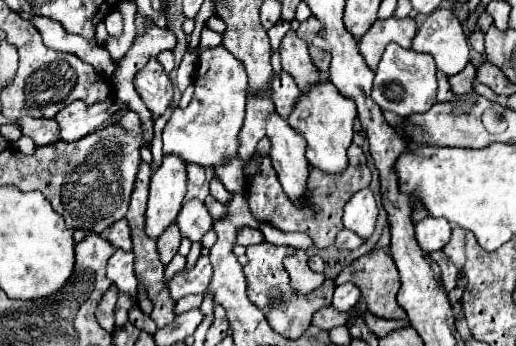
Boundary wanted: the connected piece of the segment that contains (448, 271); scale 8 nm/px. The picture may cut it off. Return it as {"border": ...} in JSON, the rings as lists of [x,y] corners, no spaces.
{"border":[[[434,251],[434,253],[430,253],[430,257],[438,263],[438,267],[440,267],[440,271],[442,271],[442,285],[444,285],[446,293],[450,293],[450,291],[456,287],[458,269],[450,263],[450,259],[448,259],[442,251]]]}

